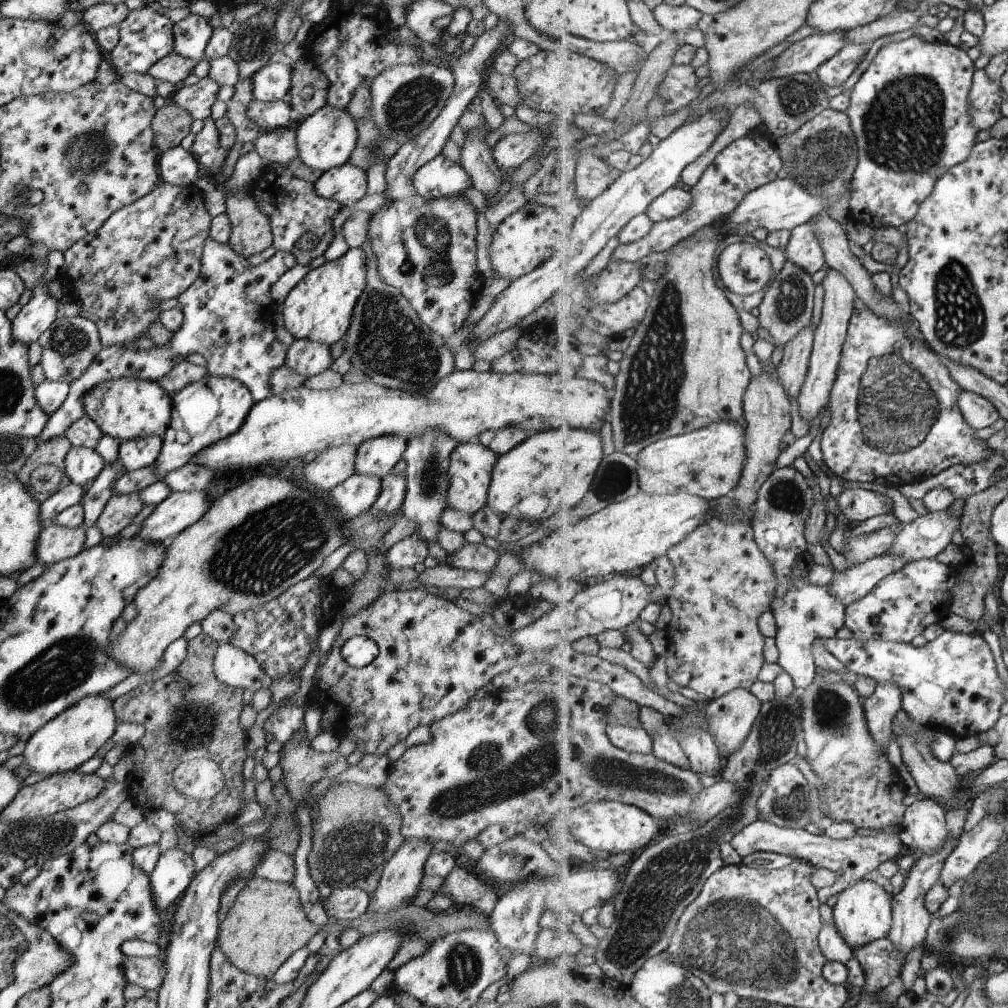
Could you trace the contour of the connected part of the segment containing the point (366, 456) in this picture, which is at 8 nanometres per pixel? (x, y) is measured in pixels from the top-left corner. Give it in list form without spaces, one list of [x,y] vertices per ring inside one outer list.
[[[397,435],[370,438],[356,448],[354,473],[384,477],[402,458],[406,440]]]

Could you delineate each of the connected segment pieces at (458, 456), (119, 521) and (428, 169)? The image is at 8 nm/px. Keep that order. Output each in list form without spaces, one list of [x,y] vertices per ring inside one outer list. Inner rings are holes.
[[[467,441],[455,445],[449,455],[448,469],[446,470],[448,474],[446,506],[449,505],[452,509],[472,515],[485,505],[490,474],[497,457],[492,450],[485,448],[479,441]]]
[[[138,492],[115,494],[109,497],[95,522],[103,537],[115,537],[144,507],[144,502],[140,499]]]
[[[442,154],[426,162],[412,176],[414,191],[426,200],[463,194],[470,184],[469,175],[461,165],[455,164]]]

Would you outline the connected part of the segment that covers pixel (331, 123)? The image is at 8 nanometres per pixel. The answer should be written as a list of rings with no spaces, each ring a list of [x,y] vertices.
[[[325,104],[296,125],[295,142],[298,157],[310,169],[323,172],[349,160],[356,143],[357,131],[353,117],[345,109]]]

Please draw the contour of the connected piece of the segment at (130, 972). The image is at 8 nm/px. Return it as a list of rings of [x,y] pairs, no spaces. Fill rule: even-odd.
[[[126,957],[122,971],[127,983],[133,983],[145,990],[157,990],[165,972],[164,962],[157,957]]]

